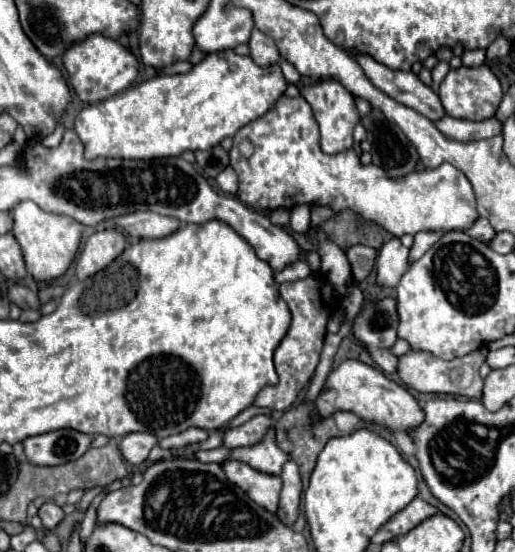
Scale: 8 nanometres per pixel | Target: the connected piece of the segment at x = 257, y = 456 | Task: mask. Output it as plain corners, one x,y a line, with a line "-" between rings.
270,426
268,434
264,436
262,442
258,442
254,446
234,448
234,450
230,450
230,456
226,460
246,462
248,466
252,466
260,472
266,472
266,474
280,474
282,466
286,462
286,454
276,442
274,426

